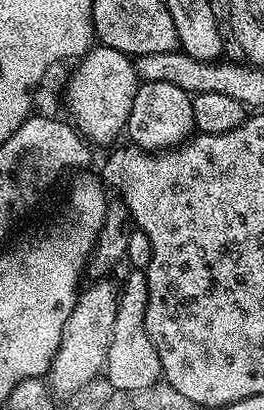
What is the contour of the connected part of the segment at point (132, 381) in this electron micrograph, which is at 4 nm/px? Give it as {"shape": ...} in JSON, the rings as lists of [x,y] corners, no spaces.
{"shape":[[[146,271],[131,272],[124,278],[119,288],[119,301],[117,302],[117,319],[113,322],[113,338],[109,342],[109,354],[105,377],[113,384],[115,391],[140,390],[153,386],[161,380],[161,358],[157,358],[157,350],[145,330],[145,306],[149,306],[149,282]]]}

